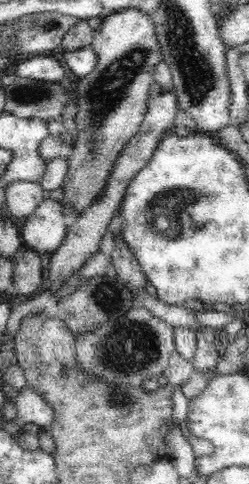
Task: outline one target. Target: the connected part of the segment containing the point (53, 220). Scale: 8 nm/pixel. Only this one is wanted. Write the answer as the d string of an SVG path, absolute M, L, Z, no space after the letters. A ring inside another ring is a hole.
M46 198L19 224L21 238L47 258L62 244L65 234L60 201Z

